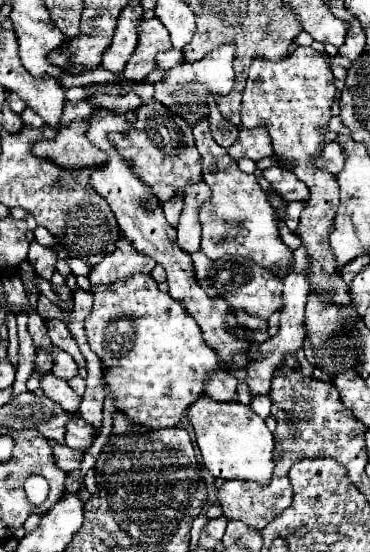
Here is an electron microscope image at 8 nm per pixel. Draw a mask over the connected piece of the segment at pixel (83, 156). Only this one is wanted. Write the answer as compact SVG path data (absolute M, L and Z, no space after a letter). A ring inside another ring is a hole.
M76 118L70 126L60 128L54 140L38 140L32 146L32 154L48 158L64 170L102 166L106 162L106 154L86 138L86 130L88 118Z

